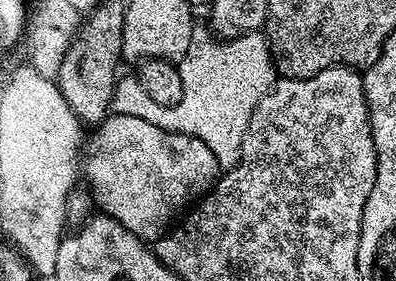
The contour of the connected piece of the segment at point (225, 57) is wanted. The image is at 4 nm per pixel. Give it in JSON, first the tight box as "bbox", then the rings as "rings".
{"bbox":[110,27,278,170],"rings":[[[194,27],[191,46],[177,64],[179,78],[183,78],[183,98],[179,98],[175,106],[160,107],[159,102],[154,101],[143,91],[143,86],[140,86],[136,75],[129,74],[118,77],[117,84],[113,88],[110,109],[114,115],[143,118],[168,132],[182,132],[207,142],[207,146],[211,146],[211,154],[215,154],[218,165],[228,170],[240,162],[243,138],[249,129],[251,114],[255,114],[255,106],[259,106],[261,99],[268,94],[278,79],[278,74],[273,67],[273,55],[269,53],[269,41],[260,31],[249,32],[246,36],[214,38],[210,29],[205,28]]]}

